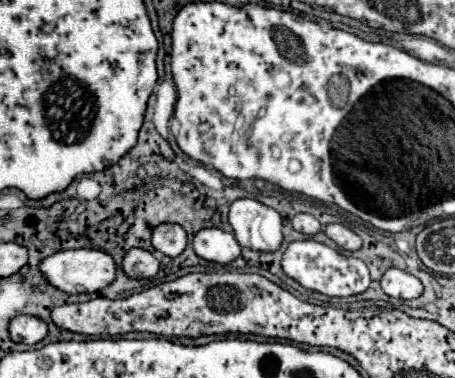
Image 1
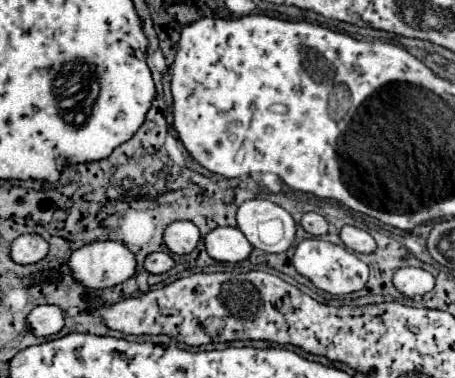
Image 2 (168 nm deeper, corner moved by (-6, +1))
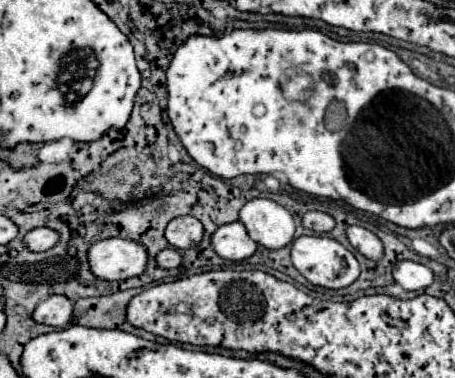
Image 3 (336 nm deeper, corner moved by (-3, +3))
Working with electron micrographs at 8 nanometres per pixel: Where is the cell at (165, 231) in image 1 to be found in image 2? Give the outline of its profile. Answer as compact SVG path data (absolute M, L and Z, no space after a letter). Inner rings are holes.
M174 221L164 231L164 243L176 255L190 253L198 245L198 241L200 231L192 221Z

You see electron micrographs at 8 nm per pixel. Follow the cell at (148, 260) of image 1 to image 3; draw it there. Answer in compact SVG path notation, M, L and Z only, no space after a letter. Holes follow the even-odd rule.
M163 249L157 255L157 265L161 269L175 269L175 267L181 265L181 255L175 249Z

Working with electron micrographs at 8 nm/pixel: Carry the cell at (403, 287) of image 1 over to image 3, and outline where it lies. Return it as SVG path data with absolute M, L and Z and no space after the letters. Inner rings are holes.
M399 261L393 267L393 279L405 291L421 291L433 283L433 271L427 265L415 261Z

